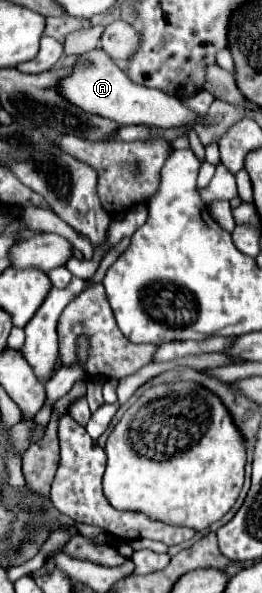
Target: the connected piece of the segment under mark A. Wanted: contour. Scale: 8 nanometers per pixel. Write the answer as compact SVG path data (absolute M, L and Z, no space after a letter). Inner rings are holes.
M101 49L89 51L79 57L79 65L73 65L73 73L61 83L61 93L83 111L109 117L119 125L149 125L169 129L185 123L195 125L199 121L207 121L207 117L197 117L193 111L189 111L177 97L169 97L161 89L131 81L127 73L121 71L115 61L109 59L109 55L105 55L105 51ZM85 61L91 61L91 65L87 65Z

